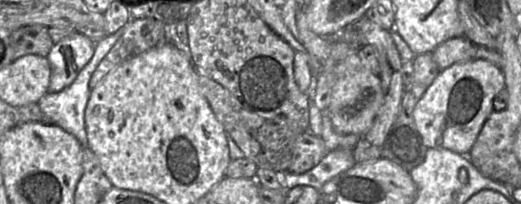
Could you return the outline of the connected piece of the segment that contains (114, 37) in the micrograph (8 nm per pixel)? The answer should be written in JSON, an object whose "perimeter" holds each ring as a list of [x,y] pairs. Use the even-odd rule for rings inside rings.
{"perimeter":[[[124,27],[118,29],[111,35],[107,35],[95,44],[94,54],[90,61],[78,73],[76,79],[63,90],[56,93],[46,93],[38,102],[39,109],[45,116],[47,124],[54,124],[61,127],[67,133],[73,135],[82,145],[88,146],[87,133],[85,128],[85,109],[90,97],[90,78],[104,56],[114,46],[119,37],[123,34]]]}

